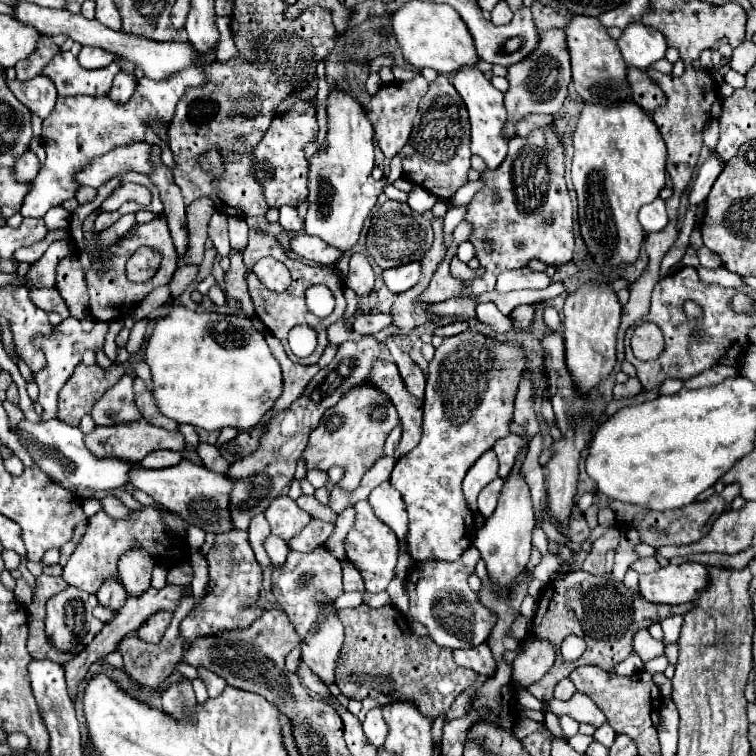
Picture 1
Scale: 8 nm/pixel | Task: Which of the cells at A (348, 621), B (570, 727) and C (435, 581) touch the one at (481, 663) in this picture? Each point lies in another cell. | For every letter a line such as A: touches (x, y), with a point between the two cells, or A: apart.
A: touches (462, 666)
B: apart
C: touches (469, 647)

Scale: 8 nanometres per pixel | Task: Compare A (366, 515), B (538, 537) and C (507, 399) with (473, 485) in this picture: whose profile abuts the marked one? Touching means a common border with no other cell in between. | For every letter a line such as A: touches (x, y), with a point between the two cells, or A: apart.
A: apart
B: apart
C: touches (463, 479)

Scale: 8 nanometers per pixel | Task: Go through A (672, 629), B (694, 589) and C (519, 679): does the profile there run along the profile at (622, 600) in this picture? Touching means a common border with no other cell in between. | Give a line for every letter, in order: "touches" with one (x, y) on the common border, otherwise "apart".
A: touches (671, 614)
B: touches (663, 603)
C: touches (543, 639)

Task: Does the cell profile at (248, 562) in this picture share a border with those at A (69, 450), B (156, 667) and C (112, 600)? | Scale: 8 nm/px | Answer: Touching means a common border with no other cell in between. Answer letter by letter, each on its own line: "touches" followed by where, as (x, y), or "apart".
A: apart
B: touches (181, 623)
C: apart

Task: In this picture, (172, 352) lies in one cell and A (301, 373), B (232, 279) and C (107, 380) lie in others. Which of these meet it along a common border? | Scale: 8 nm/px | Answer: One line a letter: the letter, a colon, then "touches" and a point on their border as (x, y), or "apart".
A: touches (280, 371)
B: touches (244, 314)
C: apart

